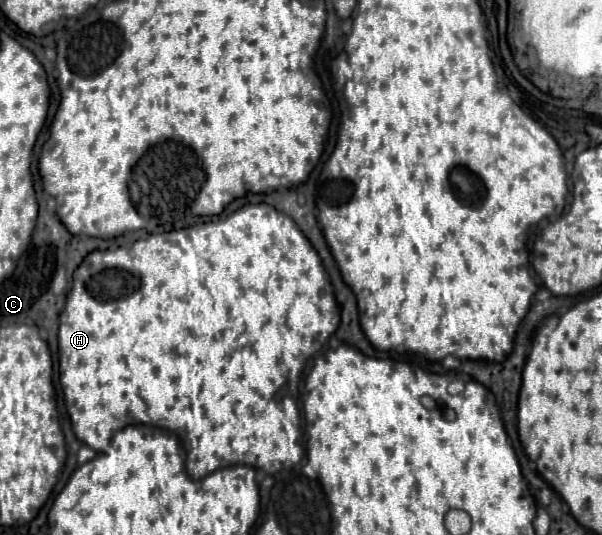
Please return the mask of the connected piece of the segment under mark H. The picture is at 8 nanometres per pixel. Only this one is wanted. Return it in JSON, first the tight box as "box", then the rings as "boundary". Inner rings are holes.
{"box":[59,203,341,481],"boundary":[[[246,203],[241,209],[213,216],[208,222],[196,223],[189,229],[161,234],[139,230],[112,240],[116,242],[109,249],[93,251],[77,267],[73,273],[73,289],[67,295],[65,309],[59,317],[59,373],[75,435],[97,453],[103,453],[103,449],[111,445],[111,433],[123,429],[123,425],[145,423],[169,429],[179,435],[187,449],[187,473],[193,481],[201,481],[213,471],[231,465],[249,465],[265,469],[271,475],[283,469],[293,469],[303,459],[301,415],[297,405],[301,373],[341,323],[341,305],[335,299],[329,275],[299,225],[271,205]]]}

